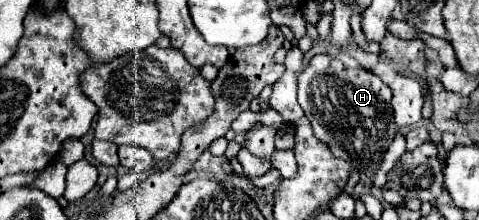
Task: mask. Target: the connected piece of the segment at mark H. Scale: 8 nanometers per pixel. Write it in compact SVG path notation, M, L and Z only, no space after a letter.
M344 51L314 55L298 75L298 103L312 123L314 135L328 143L338 159L350 161L356 171L376 171L398 133L390 101L392 89Z

